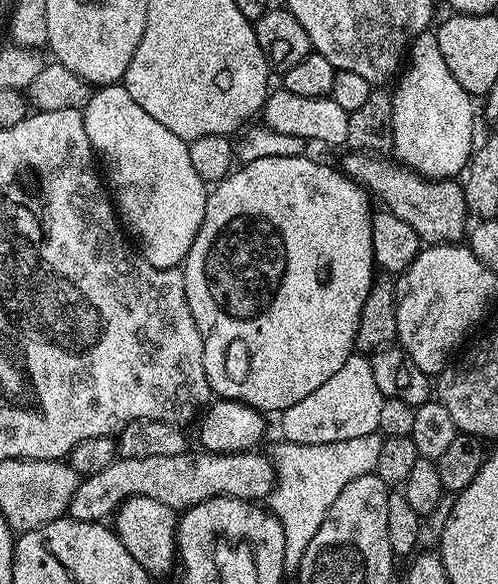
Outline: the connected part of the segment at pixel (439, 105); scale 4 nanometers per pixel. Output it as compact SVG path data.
M423 32L412 41L407 52L407 68L396 81L397 89L392 90L392 156L405 168L423 177L453 179L464 174L475 148L474 98L466 89L459 87L455 75L451 75L443 59L443 51L439 51L436 32Z

